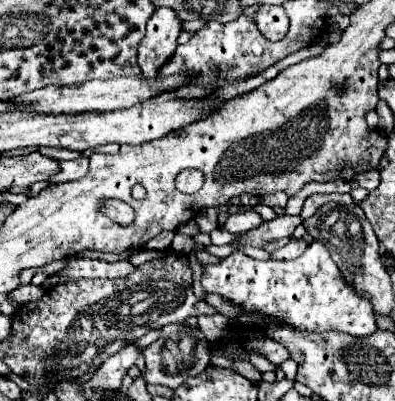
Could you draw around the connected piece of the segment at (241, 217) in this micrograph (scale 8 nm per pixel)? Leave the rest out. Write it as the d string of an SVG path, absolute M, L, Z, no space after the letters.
M241 211L241 213L229 215L229 219L225 221L223 227L229 233L241 233L241 231L249 231L253 227L259 227L261 223L263 223L263 219L257 211Z

